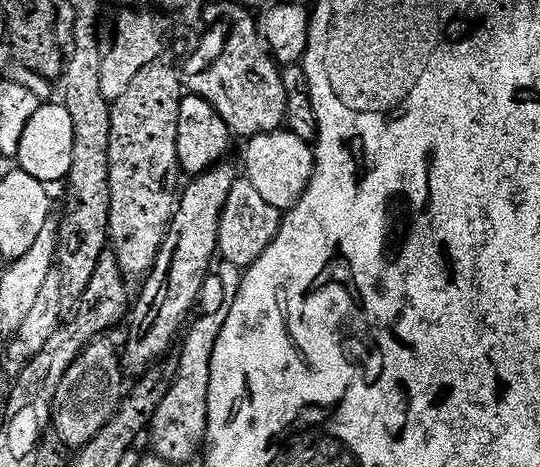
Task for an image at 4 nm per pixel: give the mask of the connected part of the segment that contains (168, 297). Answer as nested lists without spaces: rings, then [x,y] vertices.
[[[219,162],[205,172],[193,175],[188,180],[189,184],[185,183],[179,193],[174,205],[172,223],[168,225],[168,232],[158,250],[158,258],[143,281],[144,289],[137,300],[135,297],[134,307],[130,312],[132,325],[128,328],[128,345],[125,346],[124,352],[122,348],[122,360],[129,373],[132,371],[136,372],[135,374],[143,374],[157,360],[169,355],[171,348],[168,347],[177,343],[186,321],[193,315],[192,308],[194,312],[197,307],[202,282],[213,271],[214,261],[218,256],[216,246],[222,210],[238,178],[237,165],[235,168],[234,165],[226,163]]]

